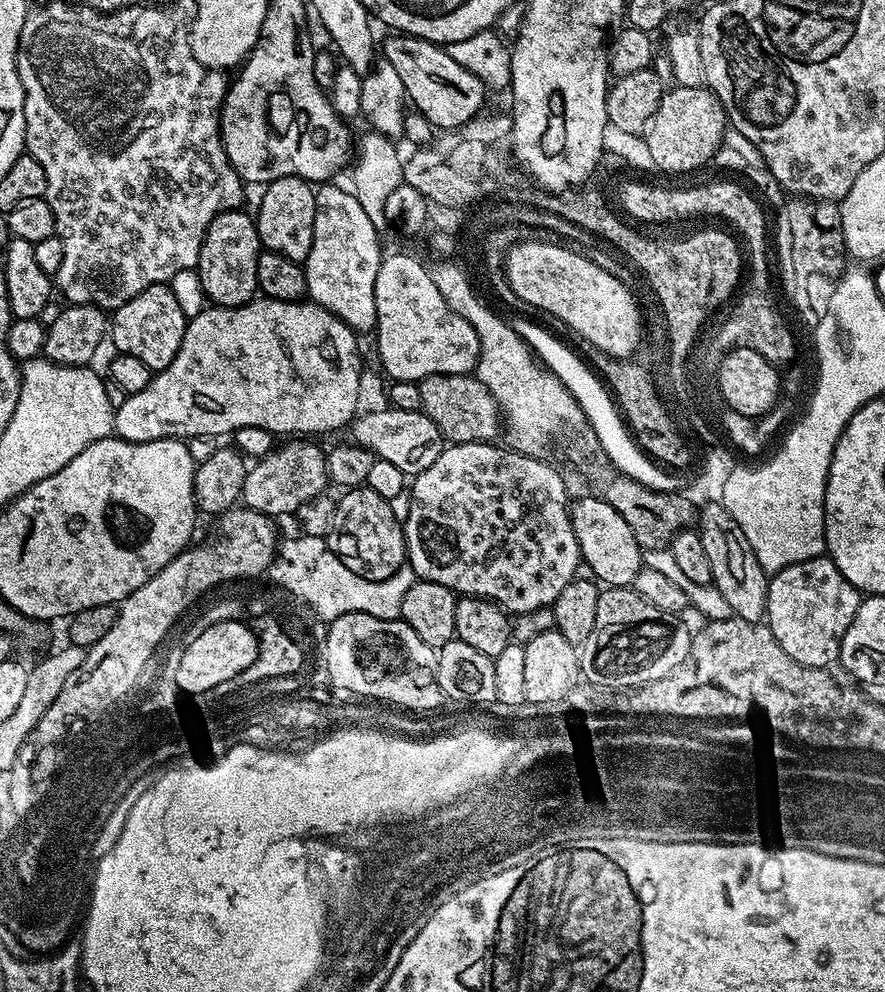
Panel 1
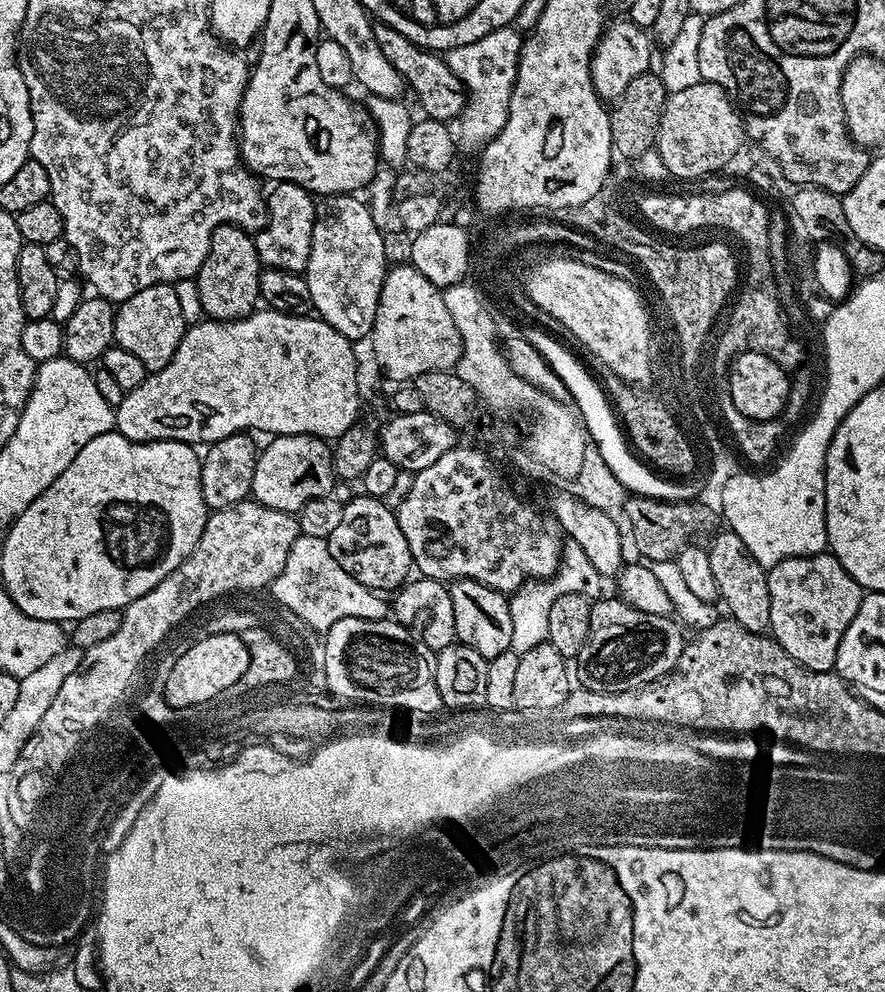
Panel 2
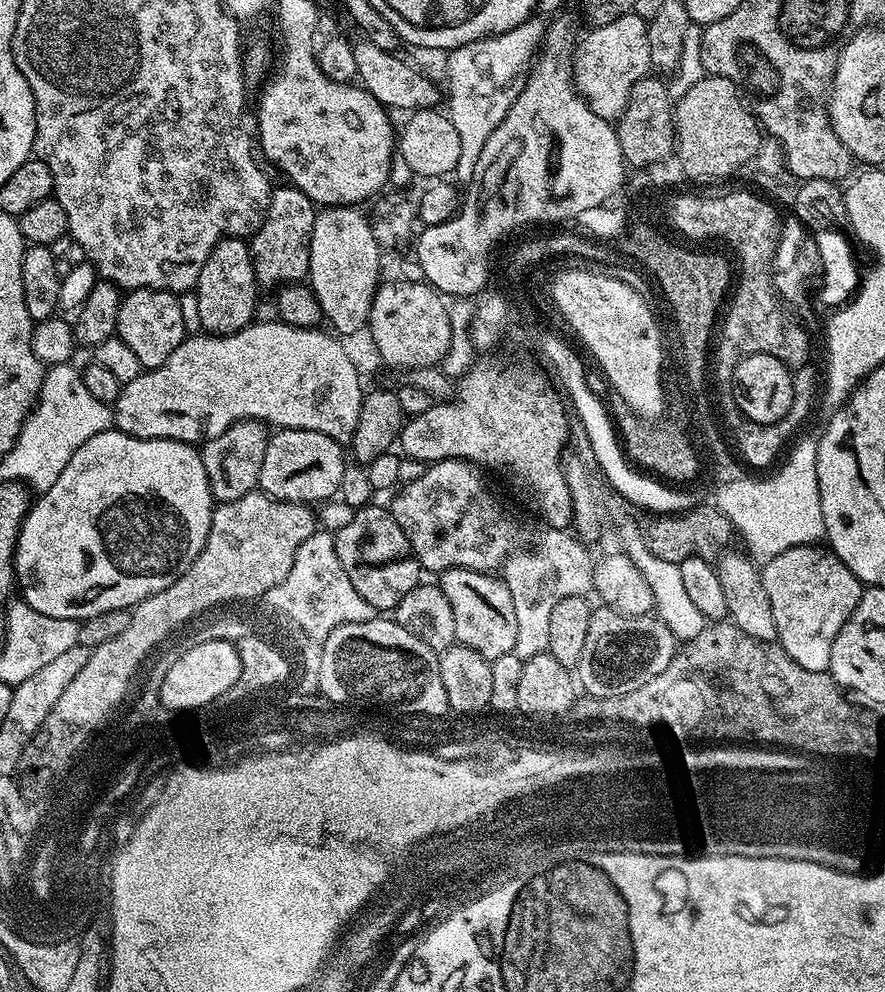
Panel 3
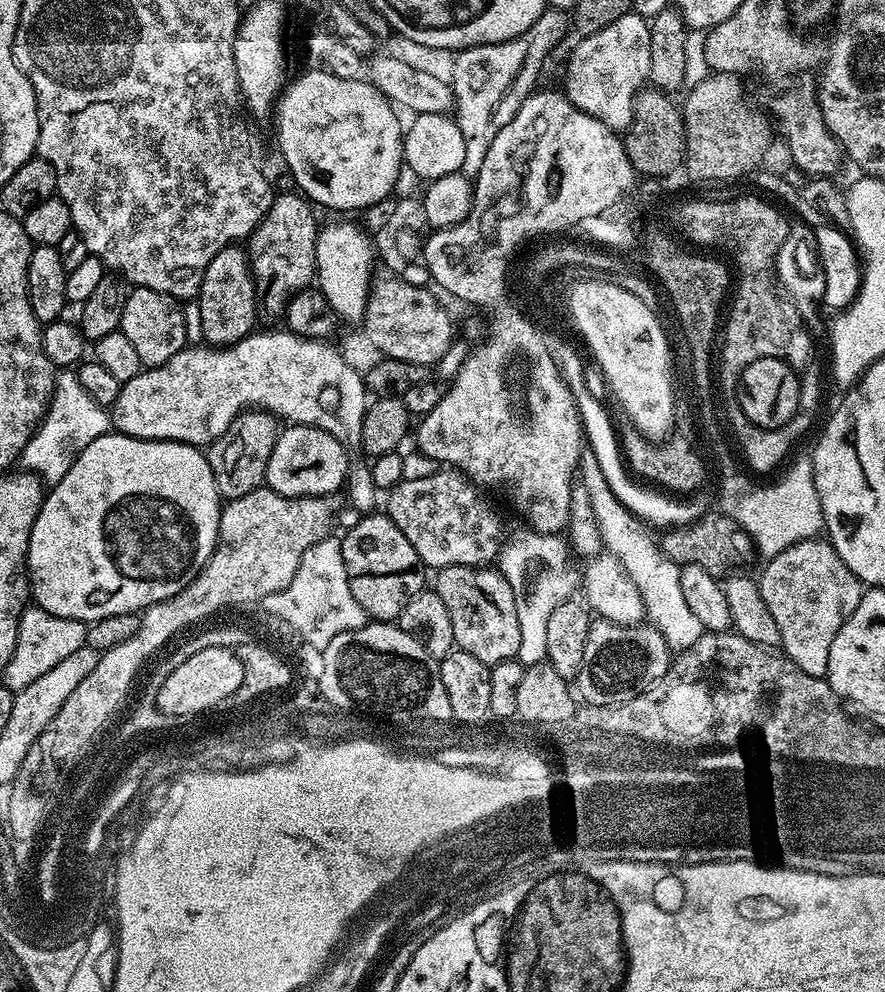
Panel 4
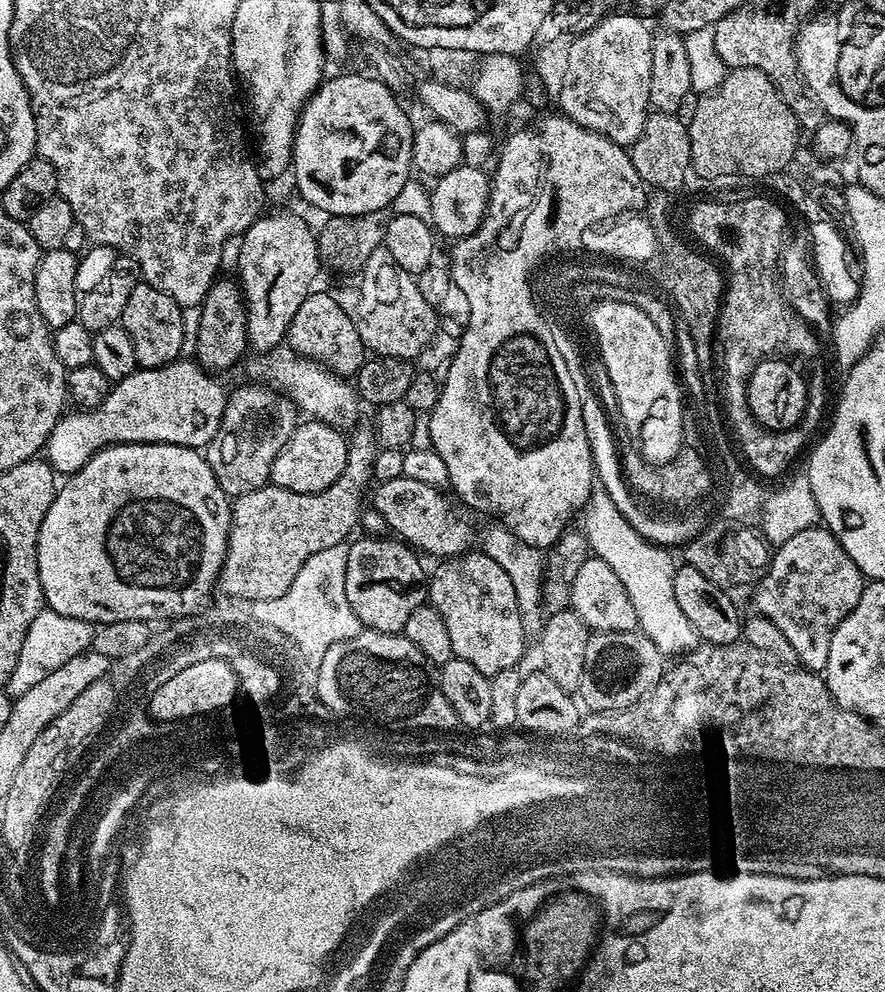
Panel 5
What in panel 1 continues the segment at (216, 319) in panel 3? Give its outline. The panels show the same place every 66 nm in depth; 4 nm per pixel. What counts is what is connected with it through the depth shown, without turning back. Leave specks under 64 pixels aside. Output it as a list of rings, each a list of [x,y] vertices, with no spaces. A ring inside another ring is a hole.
[[[244,210],[219,212],[210,222],[204,235],[198,271],[202,278],[202,290],[213,305],[221,308],[237,308],[257,295],[258,258],[262,251],[260,235],[255,219]]]

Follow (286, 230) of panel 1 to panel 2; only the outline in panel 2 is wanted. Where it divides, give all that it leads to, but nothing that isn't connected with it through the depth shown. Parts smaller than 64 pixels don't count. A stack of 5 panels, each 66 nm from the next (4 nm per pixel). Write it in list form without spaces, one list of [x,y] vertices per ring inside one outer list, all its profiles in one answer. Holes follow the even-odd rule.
[[[280,182],[266,196],[268,225],[255,233],[256,249],[261,265],[280,268],[284,272],[303,273],[310,258],[311,234],[314,233],[315,208],[317,201],[313,193],[302,186]]]

